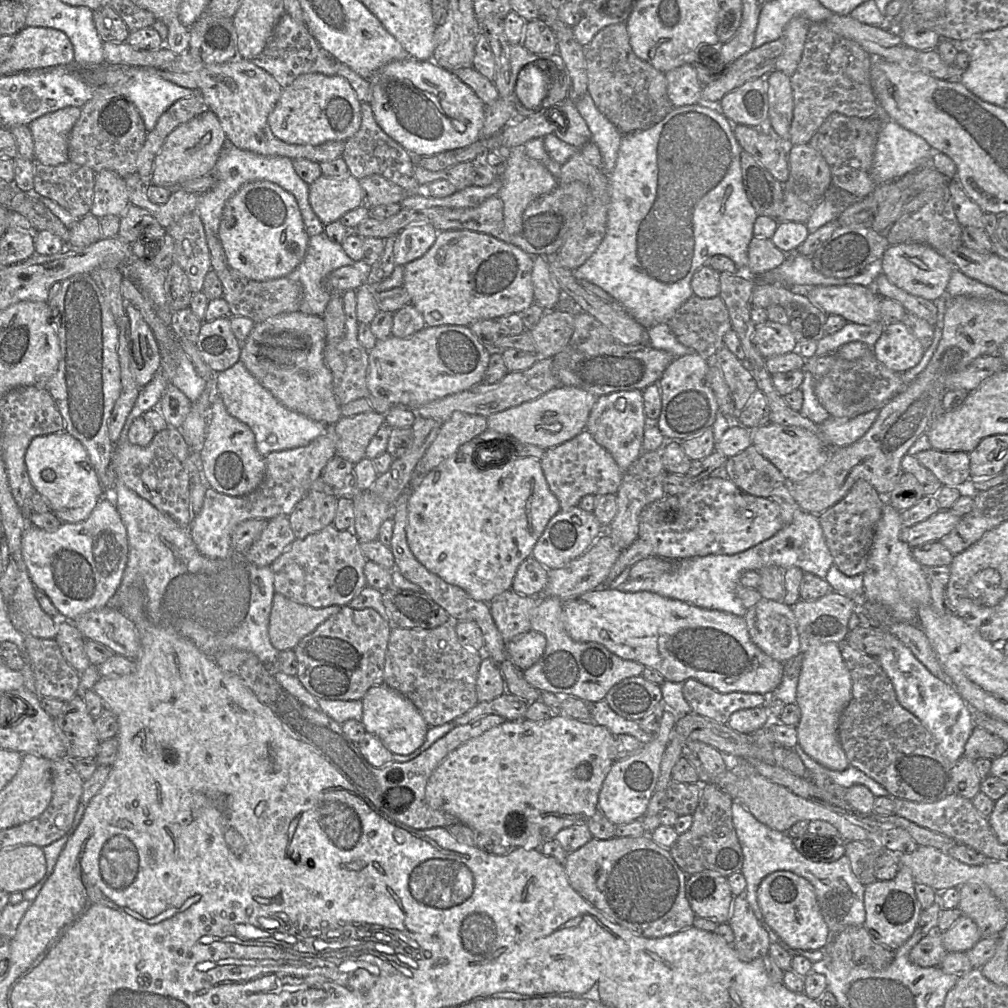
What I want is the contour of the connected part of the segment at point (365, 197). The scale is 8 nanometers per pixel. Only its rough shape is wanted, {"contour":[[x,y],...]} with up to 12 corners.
{"contour":[[379,175],[358,180],[362,205],[371,210],[401,203],[398,185]]}

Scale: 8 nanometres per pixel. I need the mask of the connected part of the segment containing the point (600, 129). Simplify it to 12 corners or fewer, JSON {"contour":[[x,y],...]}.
{"contour":[[588,93],[575,106],[601,153],[602,170],[616,164],[623,135]]}

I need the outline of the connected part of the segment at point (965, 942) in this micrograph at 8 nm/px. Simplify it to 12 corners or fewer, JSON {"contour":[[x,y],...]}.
{"contour":[[961,915],[941,932],[947,952],[966,952],[982,938]]}

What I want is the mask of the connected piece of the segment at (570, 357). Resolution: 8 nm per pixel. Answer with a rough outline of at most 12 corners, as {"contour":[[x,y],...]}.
{"contour":[[568,344],[560,386],[597,398],[658,384],[674,360],[647,344]]}

